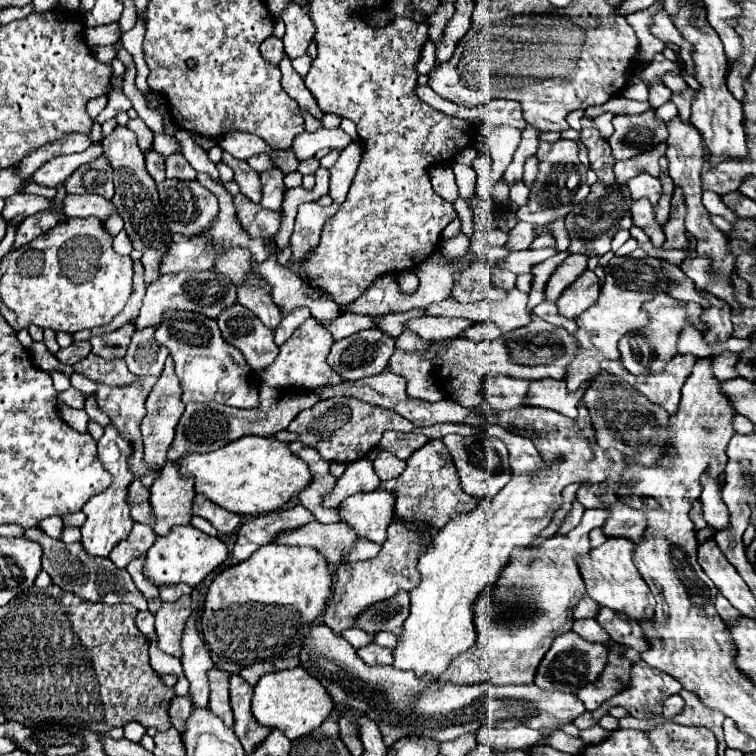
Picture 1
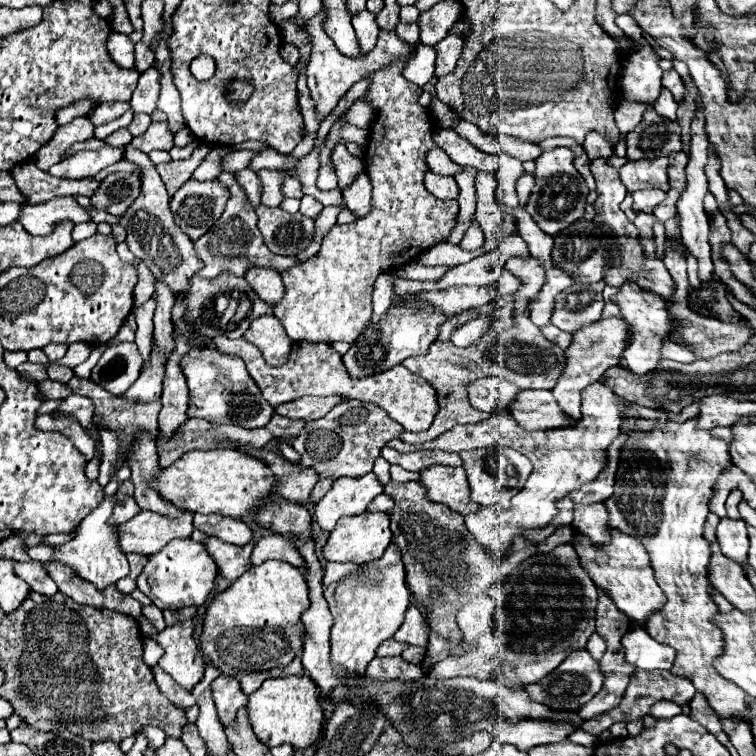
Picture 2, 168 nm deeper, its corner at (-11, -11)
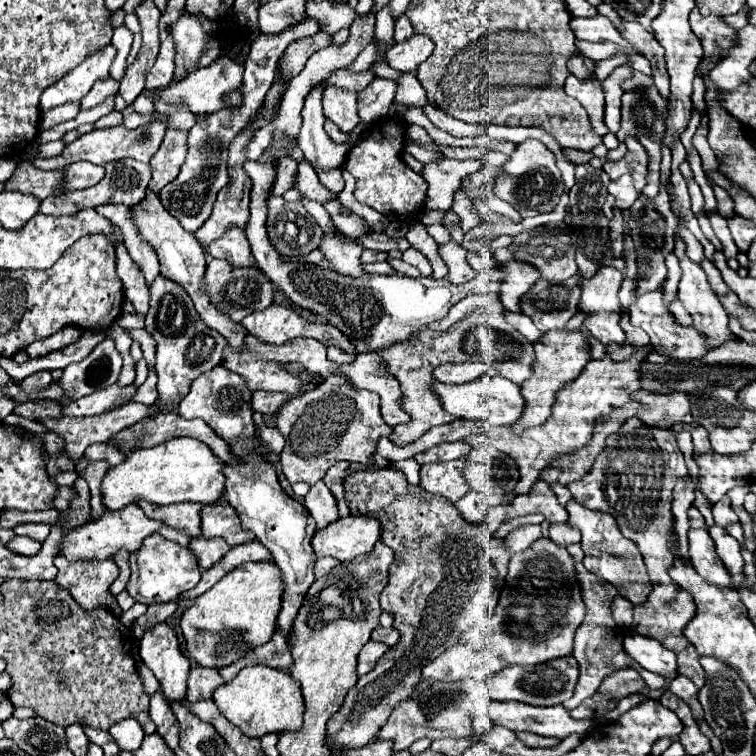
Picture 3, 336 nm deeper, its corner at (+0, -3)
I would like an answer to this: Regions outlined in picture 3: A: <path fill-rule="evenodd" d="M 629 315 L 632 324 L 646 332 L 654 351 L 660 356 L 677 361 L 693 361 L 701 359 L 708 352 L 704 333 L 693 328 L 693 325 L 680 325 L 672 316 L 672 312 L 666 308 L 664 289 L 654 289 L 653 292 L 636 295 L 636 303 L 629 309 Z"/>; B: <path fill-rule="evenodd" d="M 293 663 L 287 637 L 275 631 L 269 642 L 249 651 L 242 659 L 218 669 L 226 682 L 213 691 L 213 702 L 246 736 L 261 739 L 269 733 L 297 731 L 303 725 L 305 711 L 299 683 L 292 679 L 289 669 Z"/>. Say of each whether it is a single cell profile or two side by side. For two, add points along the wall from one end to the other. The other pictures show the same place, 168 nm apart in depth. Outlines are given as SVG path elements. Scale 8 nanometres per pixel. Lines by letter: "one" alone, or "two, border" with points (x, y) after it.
A: one
B: two, border (285, 670), (268, 665), (252, 664), (243, 667), (226, 682)

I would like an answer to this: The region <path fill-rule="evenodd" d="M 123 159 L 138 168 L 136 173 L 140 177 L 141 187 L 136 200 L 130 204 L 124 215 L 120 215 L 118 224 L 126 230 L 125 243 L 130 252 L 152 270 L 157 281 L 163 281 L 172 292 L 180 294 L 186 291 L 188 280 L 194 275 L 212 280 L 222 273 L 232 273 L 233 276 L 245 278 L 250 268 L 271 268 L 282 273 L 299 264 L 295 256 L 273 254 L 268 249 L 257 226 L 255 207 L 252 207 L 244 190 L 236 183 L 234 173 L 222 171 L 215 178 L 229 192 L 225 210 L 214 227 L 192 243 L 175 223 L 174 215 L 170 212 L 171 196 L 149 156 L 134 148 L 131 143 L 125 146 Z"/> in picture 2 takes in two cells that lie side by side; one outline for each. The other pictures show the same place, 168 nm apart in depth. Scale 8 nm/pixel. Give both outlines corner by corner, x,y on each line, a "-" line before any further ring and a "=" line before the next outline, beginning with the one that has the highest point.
131,144
124,149
123,159
132,162
140,177
140,194
134,200
124,215
120,215
118,224
126,230
125,243
135,258
139,258
148,266
157,281
163,281
168,289
180,294
188,289
188,280
203,268
201,261
194,249
192,240
175,223
174,215
170,209
170,198
166,187
156,171
152,160
141,150
=
222,171
215,181
228,189
229,198
225,210
222,211
220,219
214,224
214,227
193,242
194,249
203,265
197,276
212,280
222,273
232,273
233,276
245,278
250,268
271,268
282,273
295,264
299,264
299,260
295,256
273,254
268,249
257,226
258,215
255,207
252,207
244,190
236,183
234,173

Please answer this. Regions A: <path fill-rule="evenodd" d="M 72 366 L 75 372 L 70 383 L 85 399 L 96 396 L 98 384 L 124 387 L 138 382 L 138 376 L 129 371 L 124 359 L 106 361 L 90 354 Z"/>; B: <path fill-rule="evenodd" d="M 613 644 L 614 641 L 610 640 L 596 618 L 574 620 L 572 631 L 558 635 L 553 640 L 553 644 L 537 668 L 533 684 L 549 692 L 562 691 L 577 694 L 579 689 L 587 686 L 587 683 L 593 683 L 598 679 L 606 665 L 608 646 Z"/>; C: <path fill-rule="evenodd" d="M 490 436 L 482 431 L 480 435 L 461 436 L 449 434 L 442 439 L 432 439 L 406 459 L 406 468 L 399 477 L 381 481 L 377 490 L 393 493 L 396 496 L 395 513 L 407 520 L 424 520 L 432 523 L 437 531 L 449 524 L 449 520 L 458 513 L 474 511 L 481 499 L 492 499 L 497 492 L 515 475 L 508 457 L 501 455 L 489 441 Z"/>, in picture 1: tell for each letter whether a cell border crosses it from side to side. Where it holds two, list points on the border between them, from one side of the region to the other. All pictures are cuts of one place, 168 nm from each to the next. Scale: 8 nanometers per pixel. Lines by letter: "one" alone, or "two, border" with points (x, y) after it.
A: two, border (73, 372), (78, 372), (98, 383)
B: two, border (572, 631), (587, 640), (601, 642), (607, 646)
C: two, border (442, 439), (456, 468), (460, 486), (470, 495), (480, 499)

